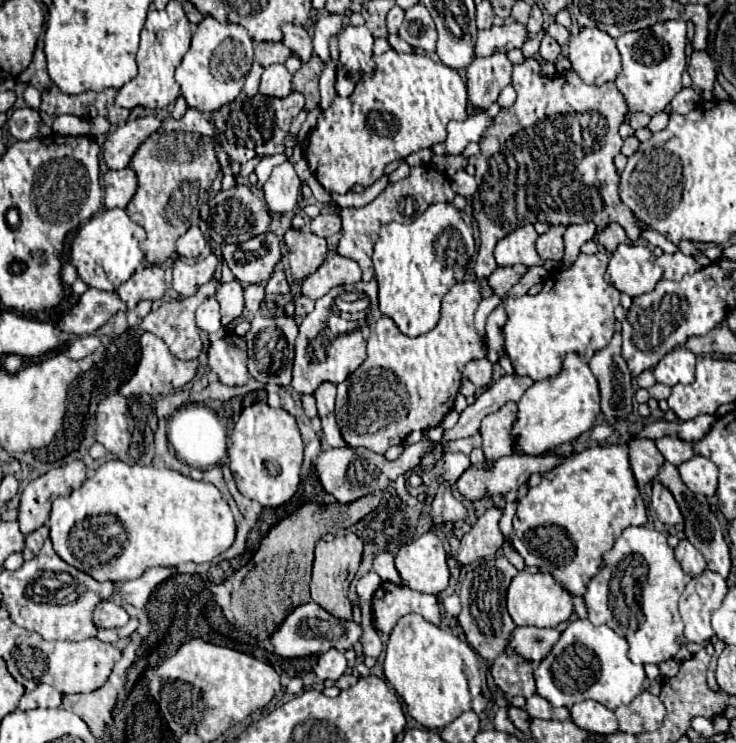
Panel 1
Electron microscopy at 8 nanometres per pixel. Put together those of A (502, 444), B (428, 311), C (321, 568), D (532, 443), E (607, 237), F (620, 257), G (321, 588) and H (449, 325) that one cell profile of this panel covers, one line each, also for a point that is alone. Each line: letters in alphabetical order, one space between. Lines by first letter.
A
B
C G
D
E
F
H

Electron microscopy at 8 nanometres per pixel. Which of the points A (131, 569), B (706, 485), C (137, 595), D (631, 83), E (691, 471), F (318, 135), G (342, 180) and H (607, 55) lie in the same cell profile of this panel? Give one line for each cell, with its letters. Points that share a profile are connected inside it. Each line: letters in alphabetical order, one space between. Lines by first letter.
A
B E
C
D
F G
H

